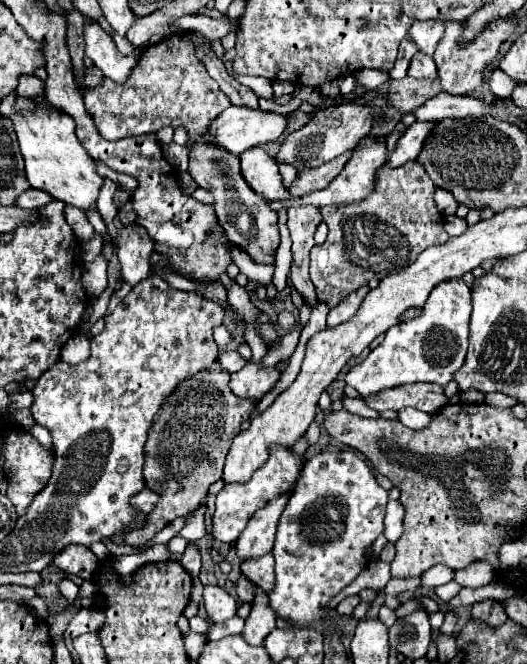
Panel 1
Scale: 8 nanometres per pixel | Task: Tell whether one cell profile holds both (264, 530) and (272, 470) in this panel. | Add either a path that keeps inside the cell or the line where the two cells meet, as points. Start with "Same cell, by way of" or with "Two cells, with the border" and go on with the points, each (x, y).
Two cells, with the border (235, 544), (250, 518), (260, 508), (269, 503), (270, 500), (274, 500), (276, 496), (279, 496), (282, 492), (287, 491), (289, 487), (293, 486)

